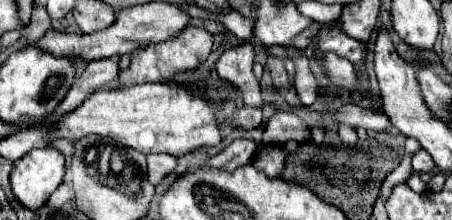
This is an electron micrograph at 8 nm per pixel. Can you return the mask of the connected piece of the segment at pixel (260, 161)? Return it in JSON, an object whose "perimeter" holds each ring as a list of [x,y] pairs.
{"perimeter":[[[262,146],[258,150],[258,156],[254,156],[252,164],[262,170],[266,176],[270,178],[278,178],[282,168],[284,168],[284,160],[286,160],[286,150],[282,146]]]}

